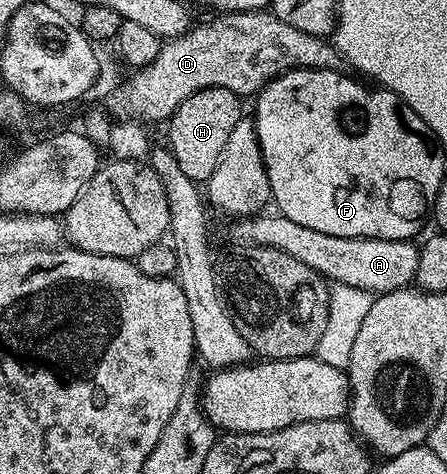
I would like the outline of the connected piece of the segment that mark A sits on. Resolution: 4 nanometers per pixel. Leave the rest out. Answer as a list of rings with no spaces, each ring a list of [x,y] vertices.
[[[261,212],[233,221],[236,222],[232,226],[233,243],[281,250],[286,252],[286,256],[294,256],[294,260],[302,260],[306,268],[314,268],[314,272],[333,283],[371,290],[376,296],[405,289],[415,279],[420,255],[415,241],[326,236],[326,232],[314,232],[314,228],[302,228],[302,224],[294,224],[294,220],[279,212],[268,213]]]

